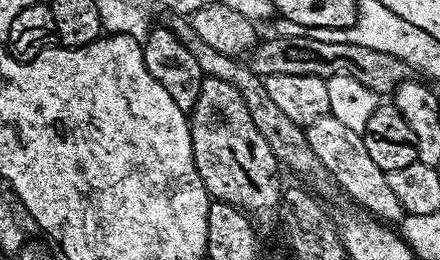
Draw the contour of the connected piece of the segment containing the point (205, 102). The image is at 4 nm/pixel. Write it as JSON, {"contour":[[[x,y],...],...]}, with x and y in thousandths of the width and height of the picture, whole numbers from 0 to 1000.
{"contour":[[[466,296],[455,323],[450,385],[432,427],[432,481],[441,631],[450,646],[450,677],[459,677],[459,708],[468,708],[475,750],[489,773],[543,792],[548,808],[573,831],[630,804],[630,735],[609,731],[609,685],[600,673],[632,654],[627,604],[623,585],[614,585],[614,554],[605,554],[595,508],[586,508],[586,488],[577,481],[577,458],[568,446],[568,415],[559,415],[559,385],[550,385],[550,354],[541,354],[541,338],[532,338],[532,323],[523,323],[514,308]]]}

